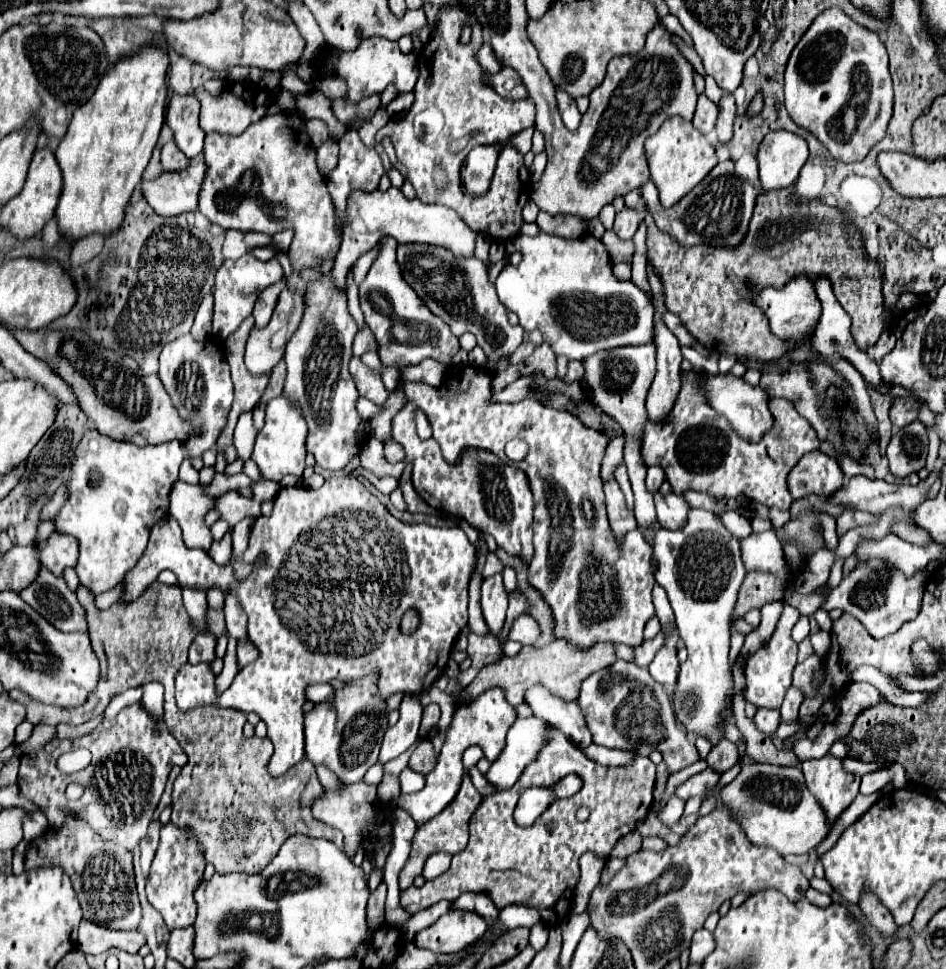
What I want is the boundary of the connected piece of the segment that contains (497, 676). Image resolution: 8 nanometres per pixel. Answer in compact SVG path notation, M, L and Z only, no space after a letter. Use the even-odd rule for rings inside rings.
M556 639L554 643L550 643L542 649L522 647L522 651L516 657L502 657L500 661L482 667L480 673L476 675L476 679L462 691L460 699L472 701L476 695L480 695L482 691L486 691L490 687L502 687L506 691L506 699L512 705L520 705L520 703L524 703L526 689L542 683L544 687L550 687L552 695L558 695L560 699L566 699L566 701L574 701L578 697L582 679L612 665L614 661L616 661L616 655L614 655L612 643L596 643L594 647L580 649L580 647L574 647L572 643L568 643L566 639Z

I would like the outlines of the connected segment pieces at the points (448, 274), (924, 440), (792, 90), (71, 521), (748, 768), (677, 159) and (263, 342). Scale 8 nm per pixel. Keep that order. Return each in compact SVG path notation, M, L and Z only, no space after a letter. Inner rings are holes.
M406 243L398 245L398 265L404 281L418 293L418 297L428 305L428 309L444 319L454 335L466 331L474 333L478 345L486 351L486 369L496 371L496 359L502 355L512 355L524 339L524 329L520 325L512 327L506 317L506 307L498 301L494 285L488 281L488 269L476 257L458 259L444 247Z
M914 421L902 427L892 435L886 449L890 461L890 473L896 477L906 477L914 471L920 471L926 463L928 453L928 435L920 421Z
M832 7L822 11L818 19L808 27L806 35L794 47L786 73L786 109L790 117L810 133L814 133L824 147L832 153L834 159L850 163L862 159L874 143L878 143L884 133L886 125L892 117L892 79L888 73L888 53L880 37L866 27L852 21L842 9Z
M90 429L78 451L74 461L74 473L68 483L70 497L56 515L56 531L74 535L80 543L80 557L76 563L76 573L80 583L86 585L96 595L102 591L112 589L116 583L124 579L124 575L138 563L142 557L150 529L168 513L168 493L178 479L178 467L184 459L182 445L178 441L160 443L160 445L146 445L138 447L134 443L116 441L106 435L100 435L96 429Z
M756 761L744 763L738 777L720 789L718 799L720 799L720 807L726 807L730 811L730 817L736 819L736 823L742 827L750 843L758 847L774 847L782 857L790 853L794 855L808 853L828 835L826 815L818 807L810 791L806 789L806 781L800 767L778 767L778 765L766 765L766 763L756 763Z
M678 115L666 119L662 127L646 139L644 147L648 155L652 181L656 183L660 191L660 201L666 209L678 203L678 199L682 199L684 195L688 195L718 163L714 147L706 141L706 137L700 131L696 131L690 121L684 121Z
M284 289L280 293L278 305L274 309L274 315L270 319L270 323L264 329L252 329L248 343L246 343L246 367L252 375L268 375L272 371L272 367L282 359L284 355L284 347L288 343L288 339L292 337L292 333L296 331L300 319L302 319L302 311L304 311L304 291L296 289Z

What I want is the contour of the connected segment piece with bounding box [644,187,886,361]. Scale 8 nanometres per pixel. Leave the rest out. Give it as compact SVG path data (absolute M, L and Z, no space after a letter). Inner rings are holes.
M778 189L778 191L766 191L758 195L754 215L748 225L748 233L744 241L738 247L710 247L710 245L698 245L698 247L682 247L678 241L674 241L670 235L658 231L654 219L649 212L646 213L644 222L648 227L648 249L650 249L650 263L656 267L664 287L666 287L666 307L668 311L676 313L680 321L686 325L686 329L694 335L698 343L708 347L714 353L720 355L734 355L734 357L758 357L764 361L784 357L788 351L802 345L800 341L784 341L778 339L770 331L770 321L766 321L764 311L754 303L758 297L758 291L764 287L784 287L794 275L806 275L808 279L818 279L818 275L824 275L830 279L834 295L842 299L842 307L852 317L852 337L854 343L858 343L860 351L866 351L868 347L876 345L880 339L880 333L884 331L886 317L882 307L882 271L876 263L868 263L864 255L860 255L856 249L852 249L844 241L844 229L840 225L840 211L836 207L826 205L820 199L812 199L806 203L792 203L790 201L792 189Z

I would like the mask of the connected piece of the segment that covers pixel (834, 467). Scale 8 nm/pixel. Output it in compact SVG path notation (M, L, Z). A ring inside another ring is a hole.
M810 451L802 455L786 481L794 499L808 497L812 493L818 497L828 497L842 487L844 473L834 457L822 451Z

